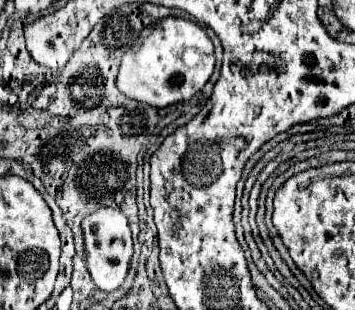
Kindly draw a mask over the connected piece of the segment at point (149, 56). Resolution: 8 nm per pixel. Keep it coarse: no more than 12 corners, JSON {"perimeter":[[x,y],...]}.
{"perimeter":[[166,17],[122,59],[116,85],[168,107],[214,71],[198,23]]}

